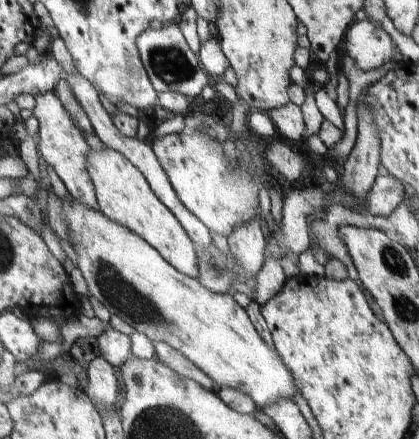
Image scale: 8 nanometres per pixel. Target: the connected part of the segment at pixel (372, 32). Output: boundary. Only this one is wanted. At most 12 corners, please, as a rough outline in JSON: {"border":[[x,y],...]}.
{"border":[[369,19],[354,22],[344,41],[364,72],[396,54],[392,35]]}

